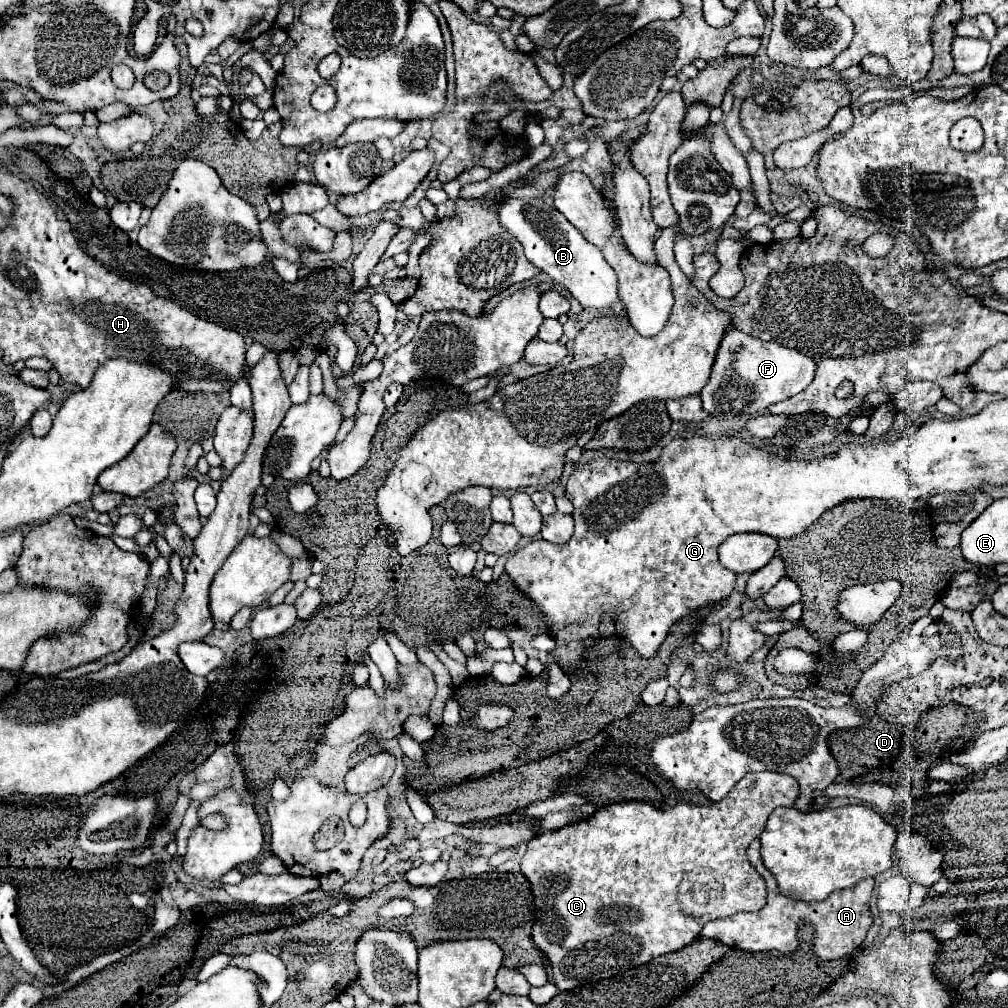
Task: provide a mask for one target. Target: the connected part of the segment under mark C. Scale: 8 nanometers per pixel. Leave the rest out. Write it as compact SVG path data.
M749 772L735 784L735 788L729 792L729 796L723 798L723 802L711 804L711 806L695 806L691 802L679 802L671 810L657 810L645 802L621 802L611 804L605 810L599 810L593 818L569 824L555 832L545 832L537 838L533 838L527 844L527 852L521 858L521 872L531 882L531 890L535 892L535 926L533 926L533 940L543 950L543 954L551 960L553 970L553 982L559 986L559 990L571 990L579 984L589 984L597 980L605 980L611 976L617 976L629 968L635 968L639 964L649 962L651 958L663 956L667 952L675 952L691 944L699 938L701 926L709 922L711 918L725 918L739 910L757 912L765 904L765 880L759 876L759 872L749 864L747 860L747 846L759 838L759 834L765 828L765 822L769 814L779 806L795 806L795 800L799 798L799 784L793 776L787 774L775 774L775 772Z

